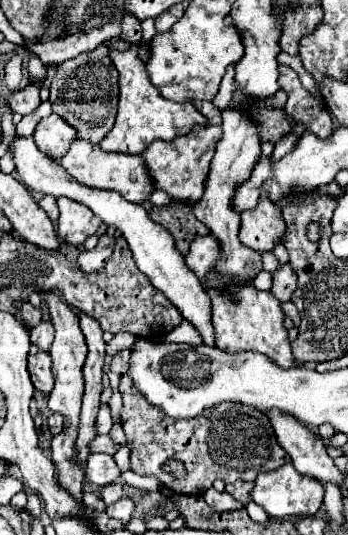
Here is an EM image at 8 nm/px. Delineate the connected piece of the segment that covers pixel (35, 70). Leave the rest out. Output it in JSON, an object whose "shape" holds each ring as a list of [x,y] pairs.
{"shape":[[[32,54],[28,63],[29,83],[35,78],[45,78],[47,70],[36,54]]]}

